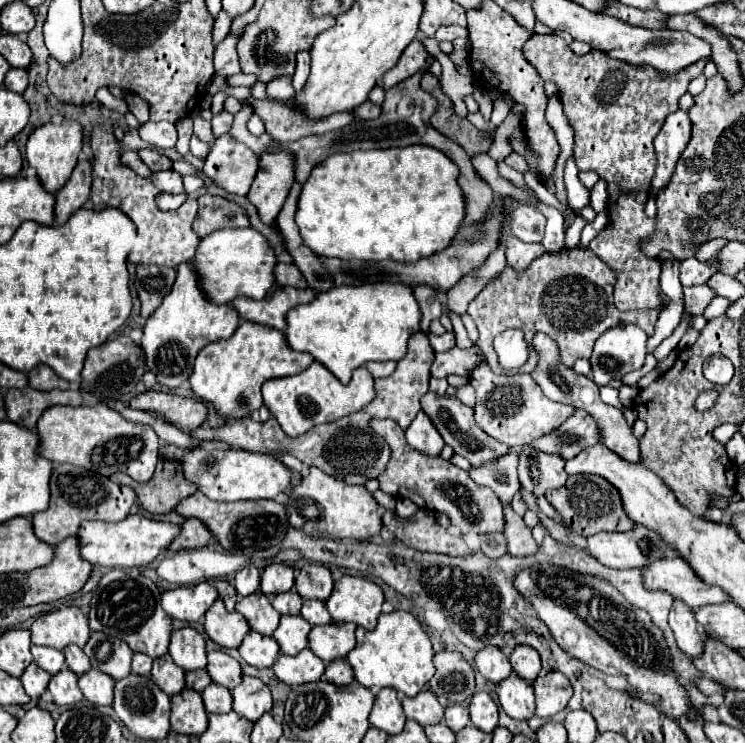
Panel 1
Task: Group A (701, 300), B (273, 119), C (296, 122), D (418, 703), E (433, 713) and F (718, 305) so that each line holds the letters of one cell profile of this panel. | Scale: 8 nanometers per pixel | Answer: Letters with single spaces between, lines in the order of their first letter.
A
B C
D E
F

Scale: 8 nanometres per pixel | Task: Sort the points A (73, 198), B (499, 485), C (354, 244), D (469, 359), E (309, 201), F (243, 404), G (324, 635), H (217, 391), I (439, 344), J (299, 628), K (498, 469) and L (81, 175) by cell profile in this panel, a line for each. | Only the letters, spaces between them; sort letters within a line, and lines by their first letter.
A L
B K
C E
D
F H
G
I
J

